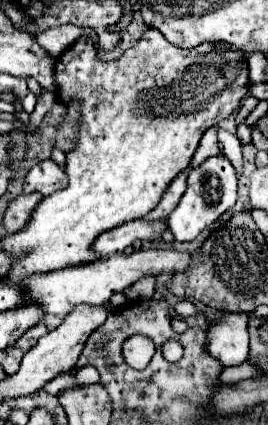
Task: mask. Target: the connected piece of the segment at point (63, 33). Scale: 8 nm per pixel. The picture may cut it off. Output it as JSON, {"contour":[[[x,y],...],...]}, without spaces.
{"contour":[[[56,26],[56,28],[48,28],[42,32],[36,32],[34,38],[38,40],[38,44],[46,50],[46,52],[54,52],[54,56],[58,58],[66,48],[70,48],[80,36],[90,36],[90,40],[94,44],[98,44],[98,34],[92,28],[78,28],[78,26]]]}

